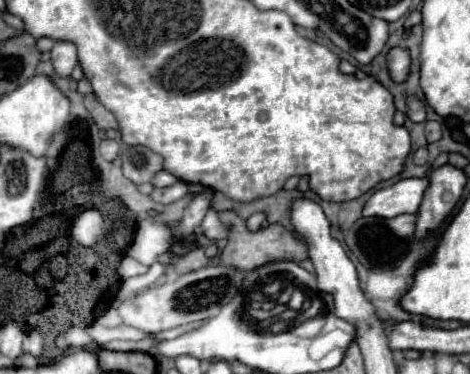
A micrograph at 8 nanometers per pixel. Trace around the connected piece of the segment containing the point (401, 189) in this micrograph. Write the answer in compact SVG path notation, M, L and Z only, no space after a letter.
M401 179L399 183L375 191L363 207L363 217L391 219L405 213L417 213L429 179Z

